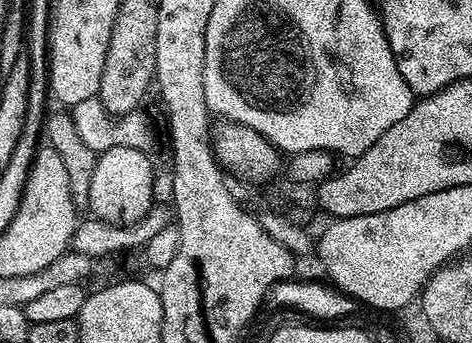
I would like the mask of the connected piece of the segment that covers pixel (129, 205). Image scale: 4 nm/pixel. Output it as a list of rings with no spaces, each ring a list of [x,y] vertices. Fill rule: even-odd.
[[[117,146],[98,153],[99,161],[93,170],[93,183],[89,186],[89,208],[98,219],[110,224],[132,224],[153,207],[151,200],[155,196],[155,176],[151,173],[151,156],[141,150],[133,150],[129,146]]]

